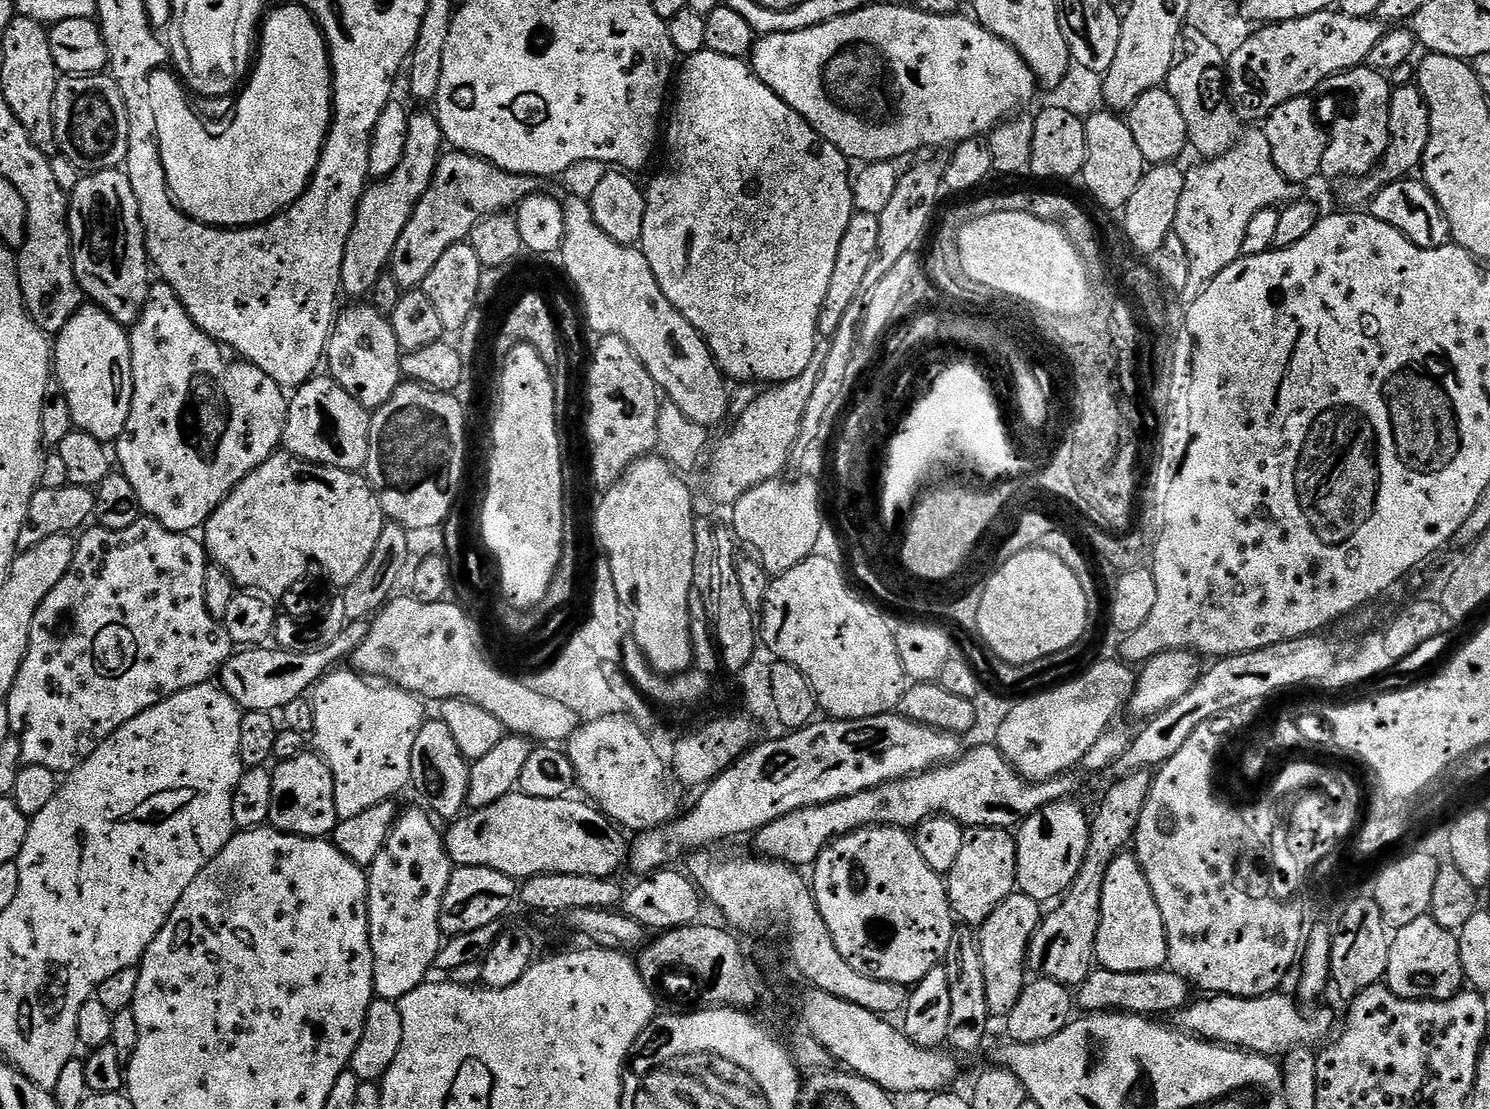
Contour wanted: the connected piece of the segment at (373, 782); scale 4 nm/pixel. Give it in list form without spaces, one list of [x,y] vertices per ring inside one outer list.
[[[355,670],[340,671],[329,672],[315,685],[310,703],[314,710],[312,732],[316,736],[315,751],[330,766],[334,778],[336,815],[340,820],[346,820],[372,806],[378,806],[379,803],[391,801],[404,787],[409,787],[412,779],[414,738],[418,738],[418,730],[425,724],[426,716],[425,701],[421,697],[395,686],[375,688],[372,685],[375,683],[369,682]]]

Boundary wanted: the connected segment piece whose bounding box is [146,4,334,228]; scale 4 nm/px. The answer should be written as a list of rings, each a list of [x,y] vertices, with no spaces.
[[[293,4],[267,15],[262,24],[267,41],[262,45],[261,60],[243,95],[240,120],[224,140],[208,140],[200,132],[192,112],[184,108],[185,85],[171,71],[152,73],[146,100],[152,103],[150,119],[156,125],[168,191],[180,211],[193,220],[217,228],[255,226],[285,212],[308,189],[334,115],[334,106],[328,101],[324,48],[320,48],[320,36],[312,23],[314,18]]]

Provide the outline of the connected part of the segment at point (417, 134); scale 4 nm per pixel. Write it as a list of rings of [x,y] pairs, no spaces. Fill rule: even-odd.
[[[413,111],[409,115],[402,162],[398,162],[398,166],[390,175],[365,188],[364,197],[356,208],[354,226],[350,230],[350,238],[346,242],[342,258],[340,287],[345,297],[367,297],[374,282],[378,282],[380,275],[391,265],[394,246],[398,246],[398,238],[402,238],[402,230],[406,230],[406,222],[410,222],[416,203],[432,185],[436,168],[440,165],[440,147],[445,147],[445,144],[440,121],[431,111]]]

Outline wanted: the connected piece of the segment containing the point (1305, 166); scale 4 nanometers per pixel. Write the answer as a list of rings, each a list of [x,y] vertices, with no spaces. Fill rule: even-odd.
[[[1311,95],[1290,98],[1286,102],[1279,104],[1272,112],[1267,113],[1268,120],[1262,125],[1262,131],[1266,142],[1270,142],[1270,154],[1274,158],[1274,166],[1284,175],[1284,179],[1293,186],[1304,184],[1307,180],[1317,179],[1320,176],[1320,167],[1322,166],[1322,154],[1328,145],[1328,136],[1320,129],[1320,124],[1316,121],[1316,112],[1312,109]]]

